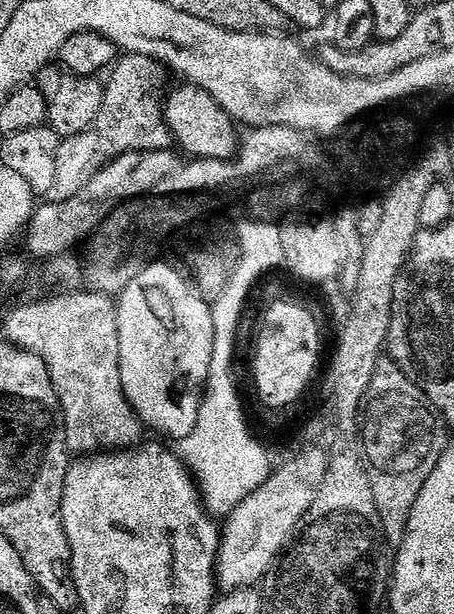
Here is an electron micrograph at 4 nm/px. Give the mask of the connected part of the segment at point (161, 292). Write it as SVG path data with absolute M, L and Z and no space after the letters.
M145 264L144 270L118 295L118 351L120 374L126 399L149 430L179 439L190 435L198 423L198 411L206 392L208 372L214 355L212 306L205 301L171 264Z

